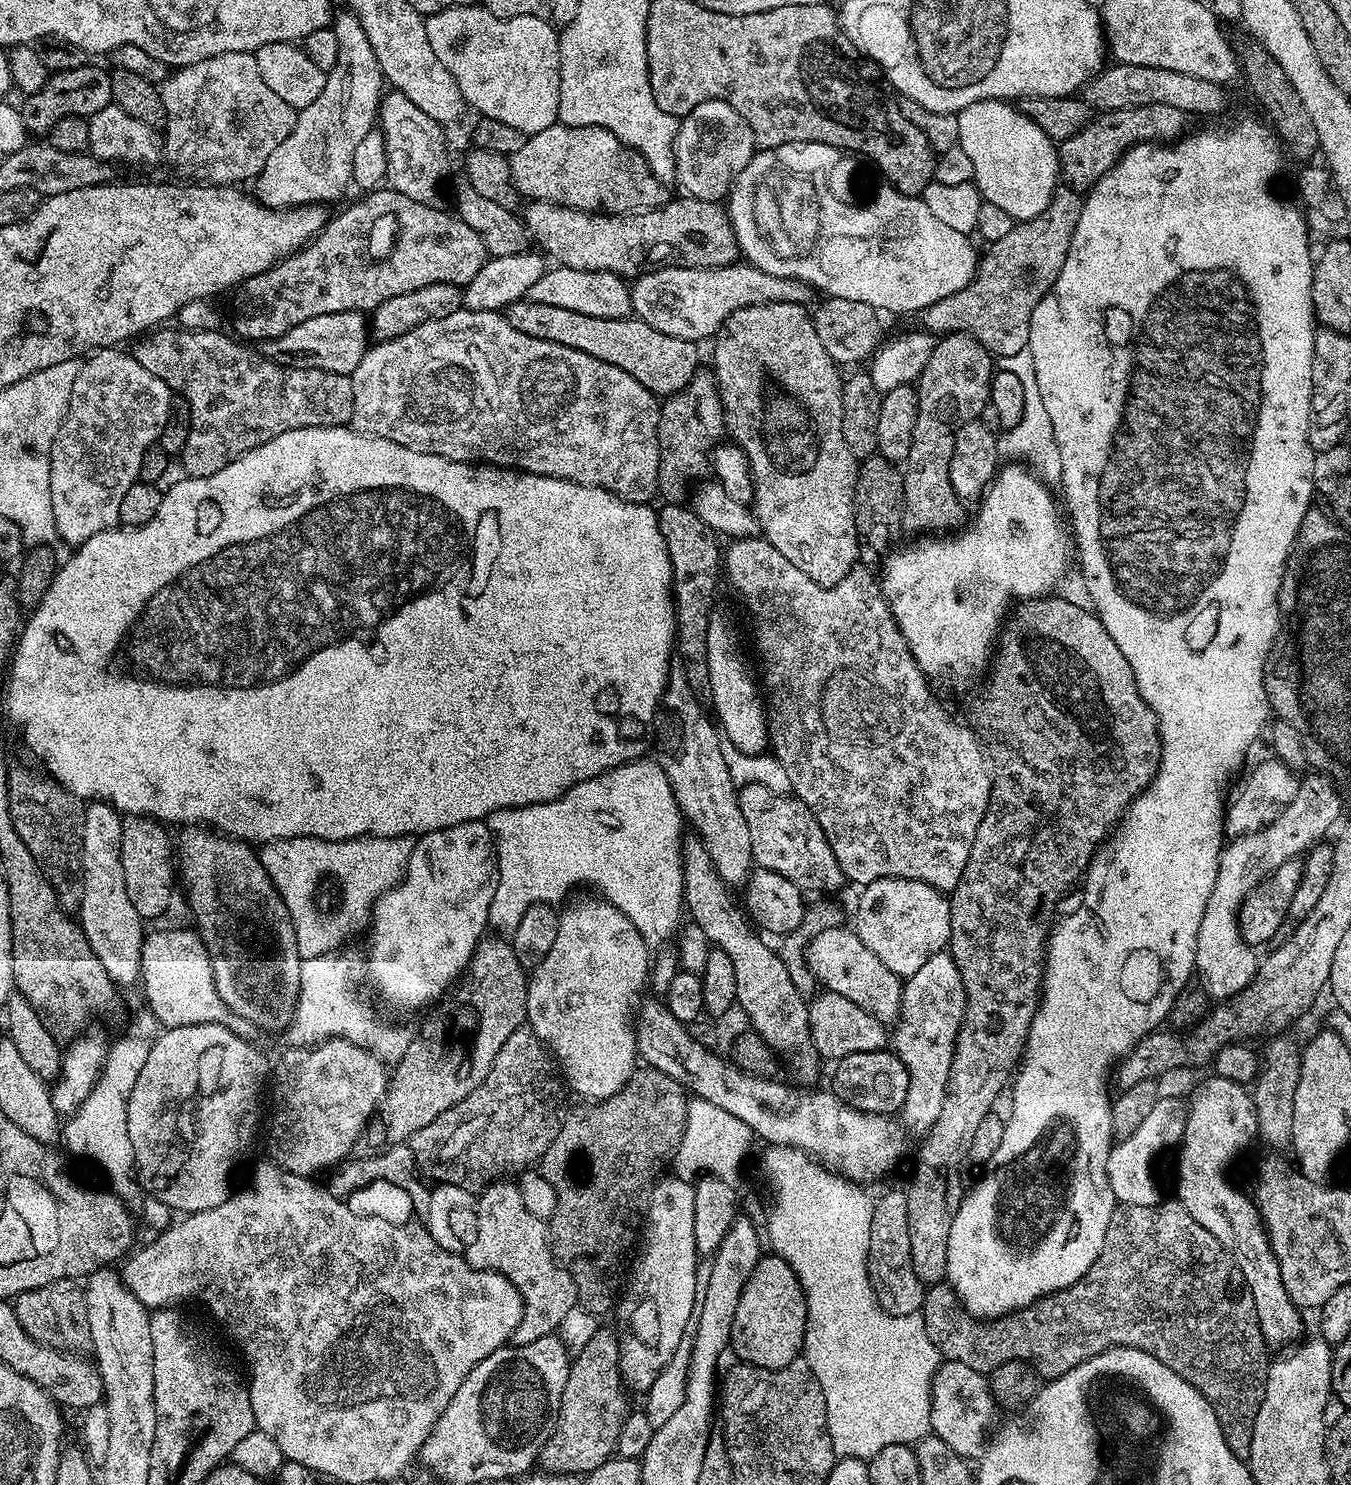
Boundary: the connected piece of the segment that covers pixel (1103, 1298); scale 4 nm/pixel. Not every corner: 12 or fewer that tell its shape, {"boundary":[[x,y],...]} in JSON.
{"boundary":[[1175,1198],[1113,1207],[1069,1288],[982,1320],[951,1284],[944,1360],[1056,1380],[1142,1350],[1247,1461],[1270,1348],[1231,1252]]}

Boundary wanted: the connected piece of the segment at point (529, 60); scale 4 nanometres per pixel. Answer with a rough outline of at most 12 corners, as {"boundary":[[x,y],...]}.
{"boundary":[[483,6],[425,19],[464,103],[526,134],[557,123],[560,37]]}

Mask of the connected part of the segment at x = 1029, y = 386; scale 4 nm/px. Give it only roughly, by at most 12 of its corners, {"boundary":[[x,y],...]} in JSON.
{"boundary":[[1030,349],[1007,357],[1022,382],[1018,426],[1001,431],[1001,457],[1059,485],[1054,422],[1042,402]]}

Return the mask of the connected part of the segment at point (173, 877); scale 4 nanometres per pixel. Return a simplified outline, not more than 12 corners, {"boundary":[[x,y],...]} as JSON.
{"boundary":[[124,820],[122,870],[140,919],[152,922],[178,884],[161,821]]}

